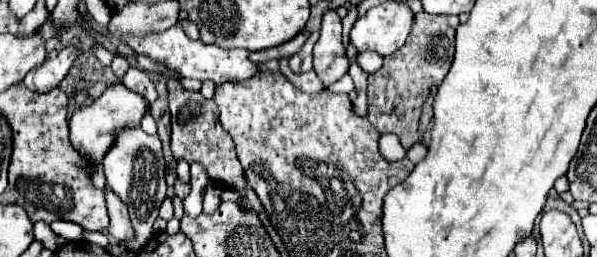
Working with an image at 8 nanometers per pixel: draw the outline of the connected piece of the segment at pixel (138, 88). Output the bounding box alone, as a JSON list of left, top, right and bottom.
[122,68,158,104]

